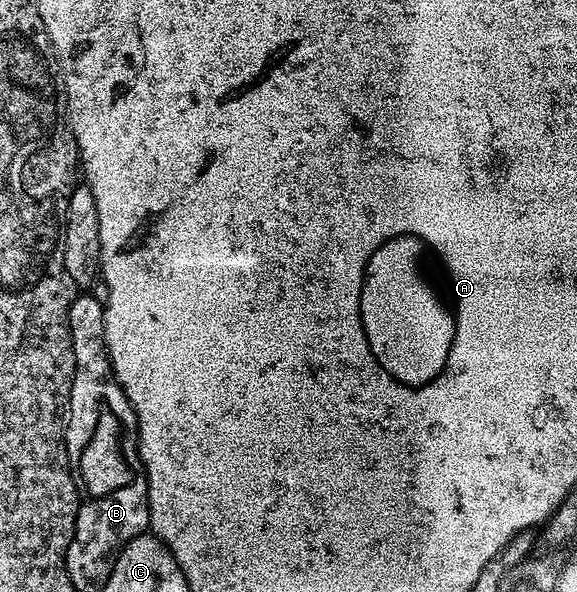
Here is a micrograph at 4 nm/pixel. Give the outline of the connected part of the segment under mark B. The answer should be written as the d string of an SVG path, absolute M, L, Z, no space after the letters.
M90 294L80 295L84 296L73 297L72 306L68 310L68 326L74 355L74 378L70 386L68 418L76 418L76 412L80 412L80 384L86 384L86 388L98 388L100 396L108 400L110 408L114 408L110 412L110 418L120 418L120 442L130 442L132 456L124 457L128 458L128 476L124 477L124 486L114 486L112 490L100 494L92 494L92 490L85 492L88 498L83 499L78 506L81 513L78 536L118 536L118 540L126 543L126 536L131 539L134 535L141 535L150 526L146 474L142 470L142 459L138 457L138 423L124 390L114 380L114 371L110 369L110 359L104 342L103 301L99 297L97 300L94 296L86 296Z

